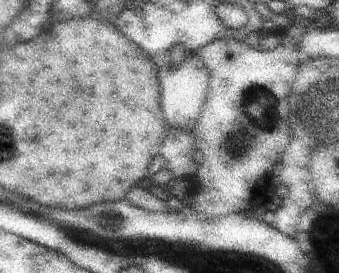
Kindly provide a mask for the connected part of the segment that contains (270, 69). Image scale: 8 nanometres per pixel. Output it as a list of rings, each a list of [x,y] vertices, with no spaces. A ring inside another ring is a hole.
[[[293,19],[289,32],[286,32],[274,50],[256,50],[248,46],[245,40],[227,38],[216,39],[199,50],[199,57],[209,70],[210,80],[202,112],[192,134],[195,145],[203,152],[204,159],[194,176],[194,180],[198,180],[200,188],[204,190],[196,192],[194,210],[217,217],[253,209],[263,210],[267,207],[274,192],[270,184],[272,170],[279,164],[291,141],[289,98],[302,61],[297,46],[308,26],[308,22],[304,24]]]

